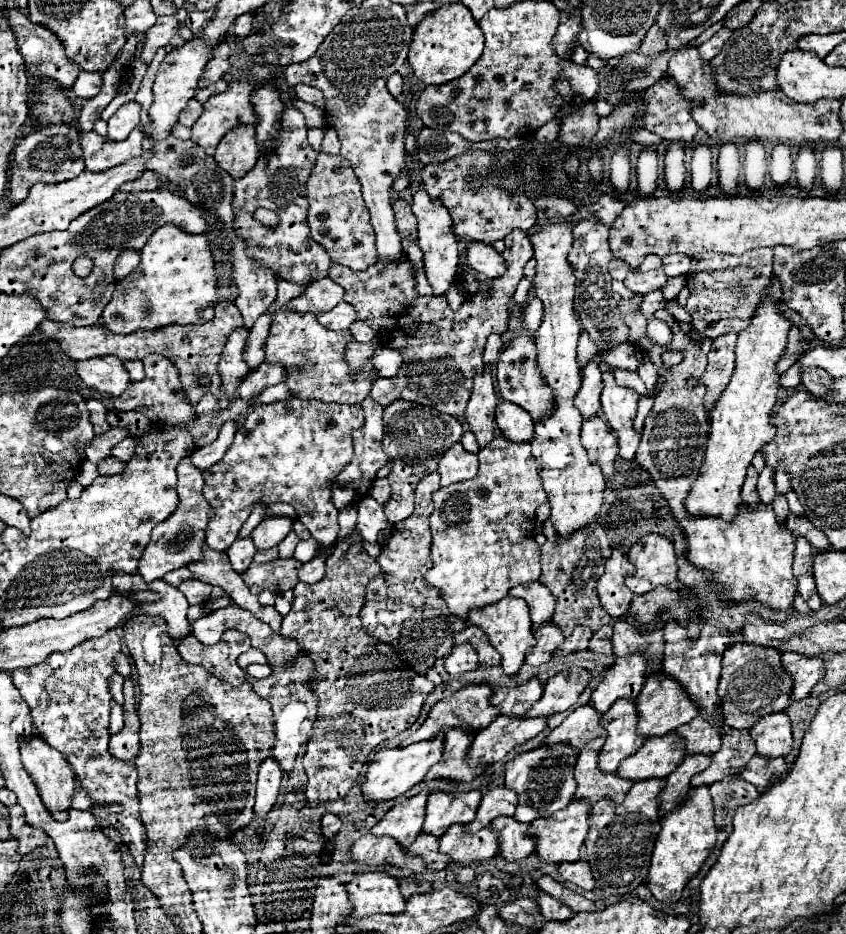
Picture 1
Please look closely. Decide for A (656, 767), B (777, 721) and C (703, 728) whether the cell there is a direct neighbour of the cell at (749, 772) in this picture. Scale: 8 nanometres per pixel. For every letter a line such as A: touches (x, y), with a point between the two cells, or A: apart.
A: apart
B: touches (770, 756)
C: apart

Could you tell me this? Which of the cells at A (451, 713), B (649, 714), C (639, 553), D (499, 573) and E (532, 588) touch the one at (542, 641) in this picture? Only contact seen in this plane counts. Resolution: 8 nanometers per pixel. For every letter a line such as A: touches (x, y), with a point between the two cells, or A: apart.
A: apart
B: apart
C: apart
D: apart
E: touches (542, 623)

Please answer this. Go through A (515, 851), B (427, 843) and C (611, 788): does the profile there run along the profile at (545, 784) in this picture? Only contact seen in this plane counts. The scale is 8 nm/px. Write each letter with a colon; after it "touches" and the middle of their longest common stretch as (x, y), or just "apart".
A: touches (520, 821)
B: apart
C: touches (573, 774)

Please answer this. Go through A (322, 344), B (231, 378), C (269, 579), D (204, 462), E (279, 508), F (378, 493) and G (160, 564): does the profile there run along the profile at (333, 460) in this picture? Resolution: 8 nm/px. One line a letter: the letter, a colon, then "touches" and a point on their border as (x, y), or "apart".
A: touches (324, 401)
B: apart
C: touches (298, 572)
D: touches (225, 452)
E: touches (285, 503)
F: apart
G: touches (210, 504)

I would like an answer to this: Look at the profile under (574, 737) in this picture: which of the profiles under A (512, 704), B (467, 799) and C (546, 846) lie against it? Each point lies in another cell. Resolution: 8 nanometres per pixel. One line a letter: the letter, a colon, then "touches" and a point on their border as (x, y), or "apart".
A: apart
B: apart
C: apart

